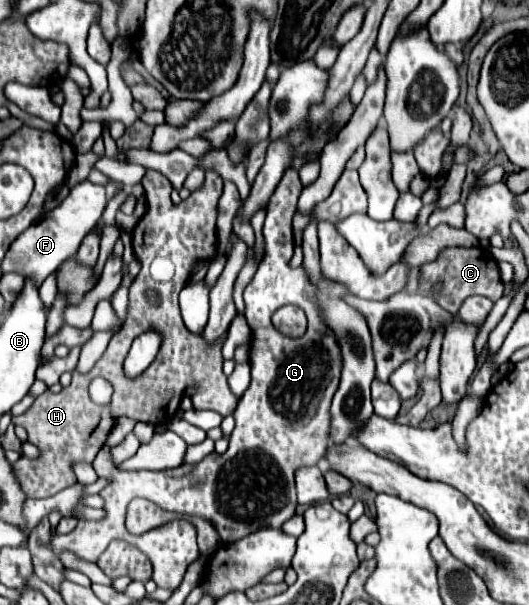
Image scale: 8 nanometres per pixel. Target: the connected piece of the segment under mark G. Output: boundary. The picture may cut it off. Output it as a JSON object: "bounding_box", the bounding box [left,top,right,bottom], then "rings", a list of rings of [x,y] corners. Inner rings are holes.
{"bounding_box":[52,167,342,561],"rings":[[[290,167],[282,181],[278,183],[278,189],[268,201],[266,209],[266,221],[264,221],[264,259],[258,267],[258,273],[246,287],[246,319],[248,325],[254,331],[254,341],[250,347],[250,367],[252,367],[252,383],[244,391],[244,395],[238,401],[238,407],[234,411],[236,427],[230,435],[230,447],[224,455],[210,453],[206,459],[194,465],[190,473],[184,477],[172,477],[172,471],[124,471],[118,469],[118,465],[112,459],[110,447],[104,447],[96,459],[94,459],[94,471],[98,477],[106,477],[108,485],[100,491],[100,497],[104,499],[106,517],[102,521],[78,521],[78,527],[68,535],[56,535],[52,539],[52,551],[58,555],[62,549],[74,551],[78,557],[96,561],[108,547],[112,539],[122,539],[138,549],[142,549],[146,555],[150,555],[148,547],[148,533],[144,535],[132,535],[128,533],[124,525],[126,507],[134,497],[144,497],[148,501],[154,501],[164,511],[174,511],[190,517],[202,517],[204,521],[212,523],[212,527],[218,531],[224,543],[234,543],[258,529],[266,527],[280,527],[284,521],[288,521],[296,511],[296,491],[294,491],[294,471],[302,465],[316,465],[324,455],[328,447],[328,429],[330,429],[330,417],[328,411],[320,411],[320,401],[324,399],[324,391],[330,385],[334,373],[342,371],[342,351],[338,345],[338,339],[334,331],[324,323],[322,311],[316,297],[316,285],[310,281],[306,269],[290,267],[290,257],[294,255],[294,235],[292,235],[292,215],[296,211],[296,201],[302,191],[302,183],[298,179],[298,173]],[[286,303],[300,305],[308,315],[308,329],[302,337],[288,337],[280,333],[272,323],[270,317],[276,309],[280,309]]]}

